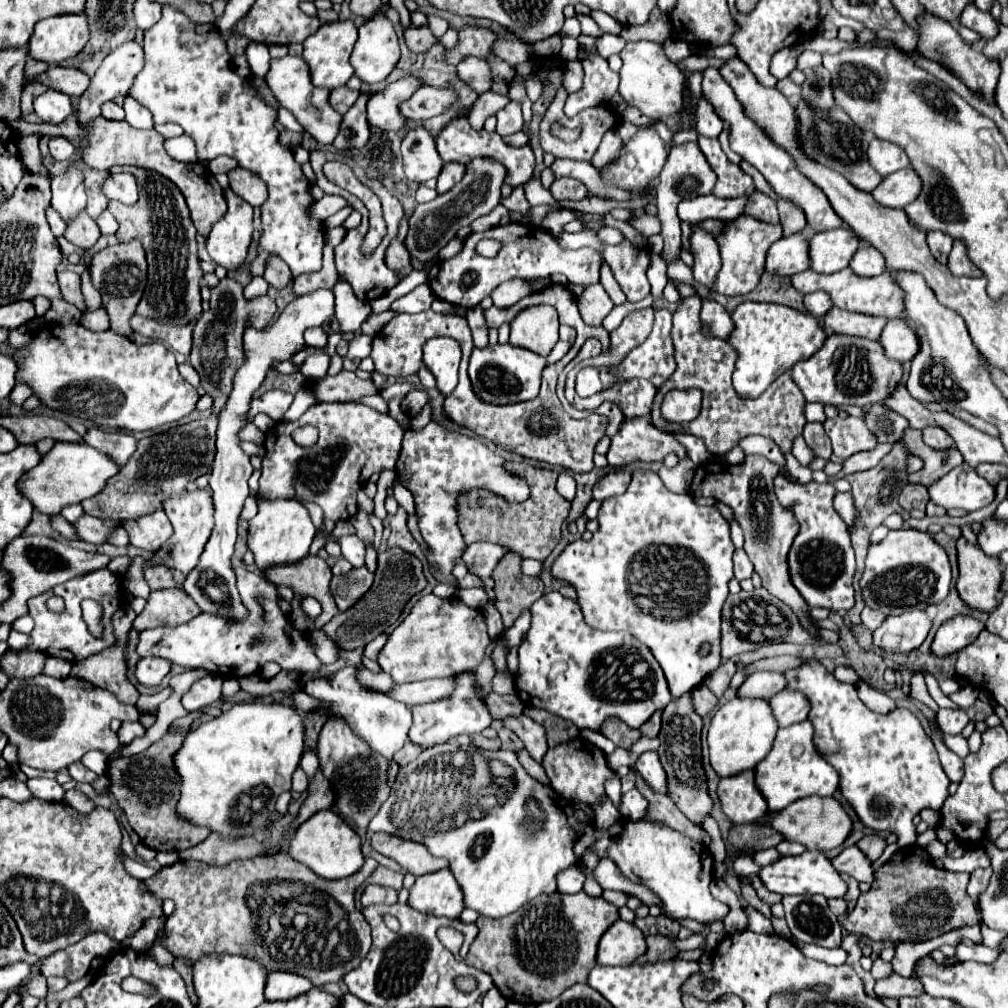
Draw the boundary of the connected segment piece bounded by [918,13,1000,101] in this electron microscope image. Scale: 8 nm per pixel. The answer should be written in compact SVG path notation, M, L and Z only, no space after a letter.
M926 13L918 23L920 23L920 37L918 37L920 53L926 55L928 59L938 61L940 65L944 65L946 69L956 73L960 77L960 81L966 83L970 89L982 91L986 101L992 101L994 87L996 87L998 75L1000 75L1000 65L996 61L988 61L980 51L974 51L974 47L966 45L962 41L962 37L958 35L958 31L948 21L936 19L934 15Z

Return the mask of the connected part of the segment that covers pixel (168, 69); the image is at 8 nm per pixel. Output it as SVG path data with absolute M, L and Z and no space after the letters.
M166 5L162 9L162 19L144 33L144 53L146 53L146 65L134 79L134 87L132 87L130 95L152 113L154 123L172 121L172 123L180 125L184 129L184 133L194 139L200 161L202 159L212 161L218 155L234 157L240 163L240 167L250 169L252 173L260 175L268 187L268 199L262 205L264 233L262 233L260 245L258 245L260 255L252 263L252 275L264 273L266 255L270 255L270 253L280 255L288 263L292 277L320 271L322 247L324 247L324 225L316 219L310 219L308 211L306 211L314 201L310 197L310 181L304 177L302 167L294 161L292 149L284 147L278 141L278 131L274 129L276 111L272 107L268 107L262 99L256 97L256 91L248 85L246 79L238 77L232 71L226 43L222 41L216 27L214 25L196 25L196 23L188 21L186 15L182 15L180 11Z

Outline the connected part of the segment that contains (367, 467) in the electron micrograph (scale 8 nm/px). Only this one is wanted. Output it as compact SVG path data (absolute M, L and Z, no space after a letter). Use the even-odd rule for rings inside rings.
M322 403L310 407L298 421L294 423L276 423L266 433L266 457L262 461L262 479L258 483L258 491L254 493L256 499L298 499L298 501L312 501L318 503L324 511L324 521L320 533L328 535L340 519L350 519L358 507L356 507L356 491L370 479L372 473L376 473L376 467L380 467L380 473L384 469L394 469L400 453L404 429L386 413L380 413L366 405L356 403ZM302 425L314 425L320 431L320 439L310 447L300 447L292 439L292 431Z

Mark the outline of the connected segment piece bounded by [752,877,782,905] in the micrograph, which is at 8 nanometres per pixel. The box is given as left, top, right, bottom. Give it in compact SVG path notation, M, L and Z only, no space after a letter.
M752 877L752 887L756 889L758 897L760 897L764 903L768 903L768 905L774 905L774 903L780 903L780 901L782 901L782 895L776 895L776 893L768 891L758 877Z

